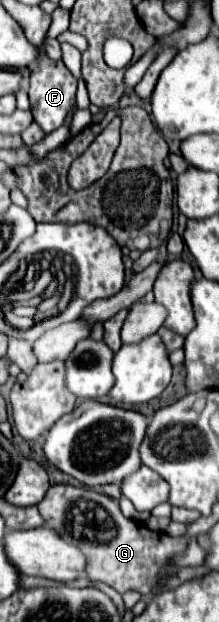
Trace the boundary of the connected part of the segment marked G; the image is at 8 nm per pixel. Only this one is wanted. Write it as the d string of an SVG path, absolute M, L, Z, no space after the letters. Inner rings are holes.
M53 485L43 501L37 505L45 523L55 529L67 543L77 545L87 555L87 575L93 581L103 581L121 595L139 591L143 599L151 597L151 587L157 583L165 563L185 549L185 537L169 537L167 533L153 533L145 525L125 519L119 503L103 493L85 487ZM155 535L155 545L153 545Z

